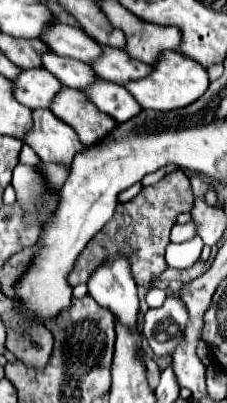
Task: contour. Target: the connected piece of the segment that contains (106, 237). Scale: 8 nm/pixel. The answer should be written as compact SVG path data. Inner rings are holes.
M174 169L166 173L158 183L144 187L134 199L128 203L118 203L114 217L104 225L100 233L96 233L90 241L88 247L78 255L72 273L68 275L68 283L76 287L78 283L86 283L92 271L116 257L118 253L124 253L130 249L130 267L132 267L132 277L140 287L150 289L154 279L168 267L165 261L165 250L170 243L170 229L176 223L176 217L180 213L192 211L194 205L194 195L190 181L182 169Z

